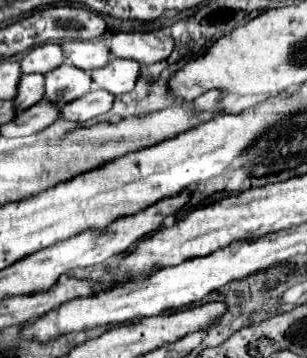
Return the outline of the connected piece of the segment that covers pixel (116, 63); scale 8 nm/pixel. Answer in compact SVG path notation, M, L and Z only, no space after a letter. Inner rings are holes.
M111 58L105 68L95 70L93 74L89 72L91 80L95 86L115 94L131 92L135 88L135 82L139 78L139 64L135 60L125 60L125 58Z

